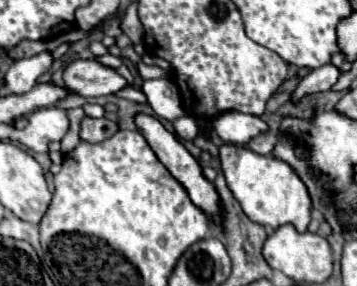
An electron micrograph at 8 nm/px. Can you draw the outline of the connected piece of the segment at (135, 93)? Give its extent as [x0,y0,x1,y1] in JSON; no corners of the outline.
[116,85,146,103]

